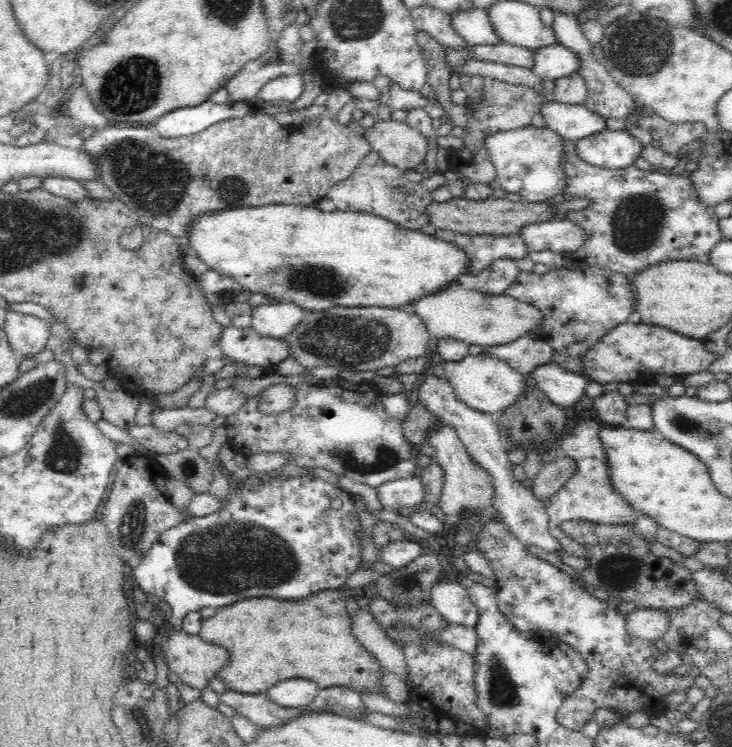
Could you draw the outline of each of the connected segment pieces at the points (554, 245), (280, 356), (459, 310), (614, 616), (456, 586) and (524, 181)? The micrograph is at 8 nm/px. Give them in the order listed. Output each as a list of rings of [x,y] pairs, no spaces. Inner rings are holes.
[[[568,219],[526,224],[524,228],[520,228],[518,235],[522,237],[528,252],[572,252],[578,250],[586,240],[586,233],[582,228]]]
[[[222,326],[216,345],[222,351],[224,360],[252,364],[252,366],[275,366],[290,357],[286,341],[262,336],[252,327]]]
[[[460,282],[420,296],[407,309],[422,319],[433,345],[442,339],[456,339],[468,346],[478,345],[484,350],[528,335],[530,330],[538,328],[538,324],[542,322],[542,313],[534,305],[520,302],[508,295],[484,294],[475,288],[466,289]]]
[[[500,516],[490,517],[484,522],[474,540],[476,550],[487,560],[496,574],[497,603],[509,623],[519,632],[542,633],[548,631],[554,635],[555,641],[561,641],[576,649],[586,661],[588,674],[582,679],[582,686],[563,701],[557,712],[557,721],[570,730],[580,731],[585,722],[592,718],[596,708],[621,708],[625,714],[643,707],[648,716],[662,714],[667,711],[664,697],[676,691],[688,691],[695,684],[691,676],[668,676],[668,672],[659,674],[652,671],[652,665],[659,656],[659,651],[651,642],[631,638],[626,633],[625,616],[616,612],[616,604],[620,599],[610,598],[600,601],[594,593],[580,587],[574,579],[564,571],[554,567],[548,561],[531,553],[528,545],[520,542]]]
[[[439,579],[431,588],[431,603],[449,624],[476,627],[478,609],[466,595],[466,589],[456,580]]]
[[[546,127],[497,131],[485,138],[485,148],[496,170],[495,180],[506,192],[520,195],[520,202],[540,203],[553,198],[567,184],[561,168],[565,139]]]

